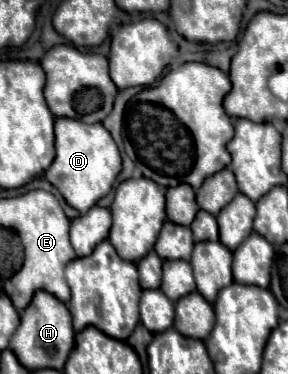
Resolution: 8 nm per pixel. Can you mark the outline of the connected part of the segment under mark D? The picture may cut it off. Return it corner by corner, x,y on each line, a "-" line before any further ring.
60,120
54,122
56,136
56,156
50,168
44,172
44,178
54,184
66,202
78,212
92,208
102,196
106,196
122,168
122,158
116,142
102,123
86,124
82,120

